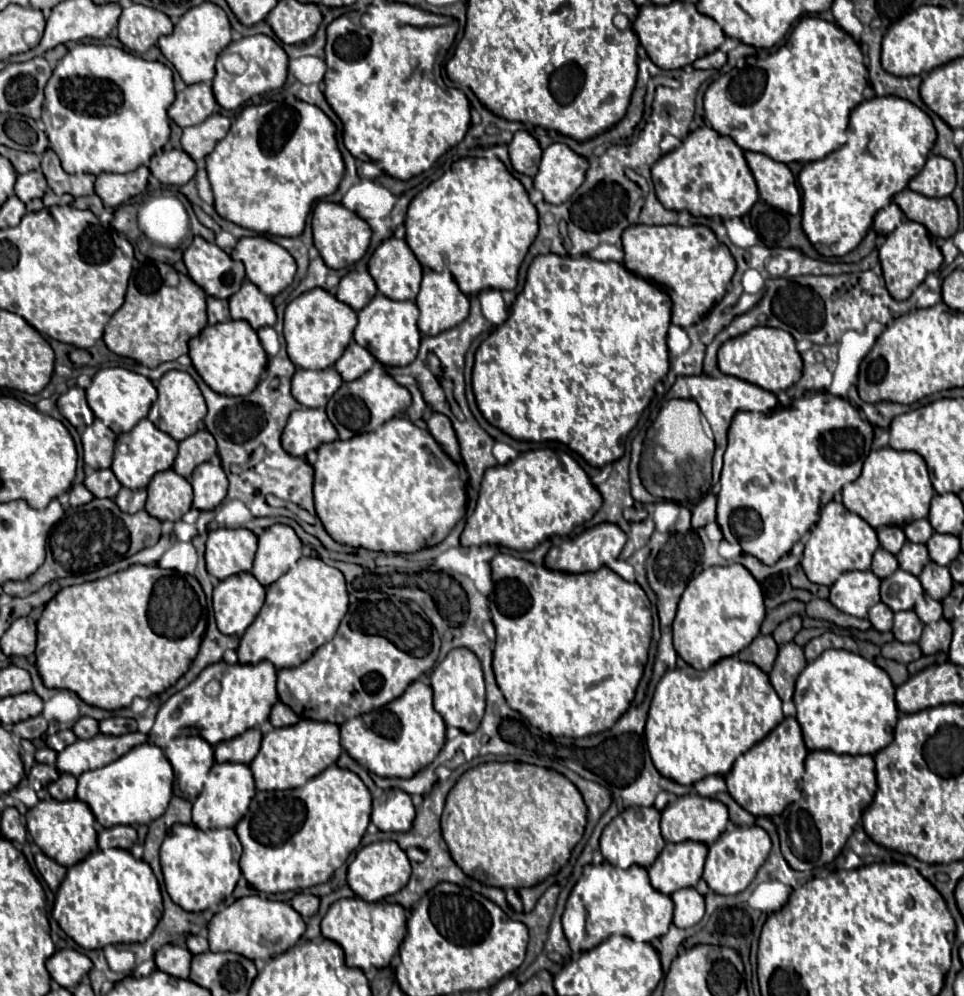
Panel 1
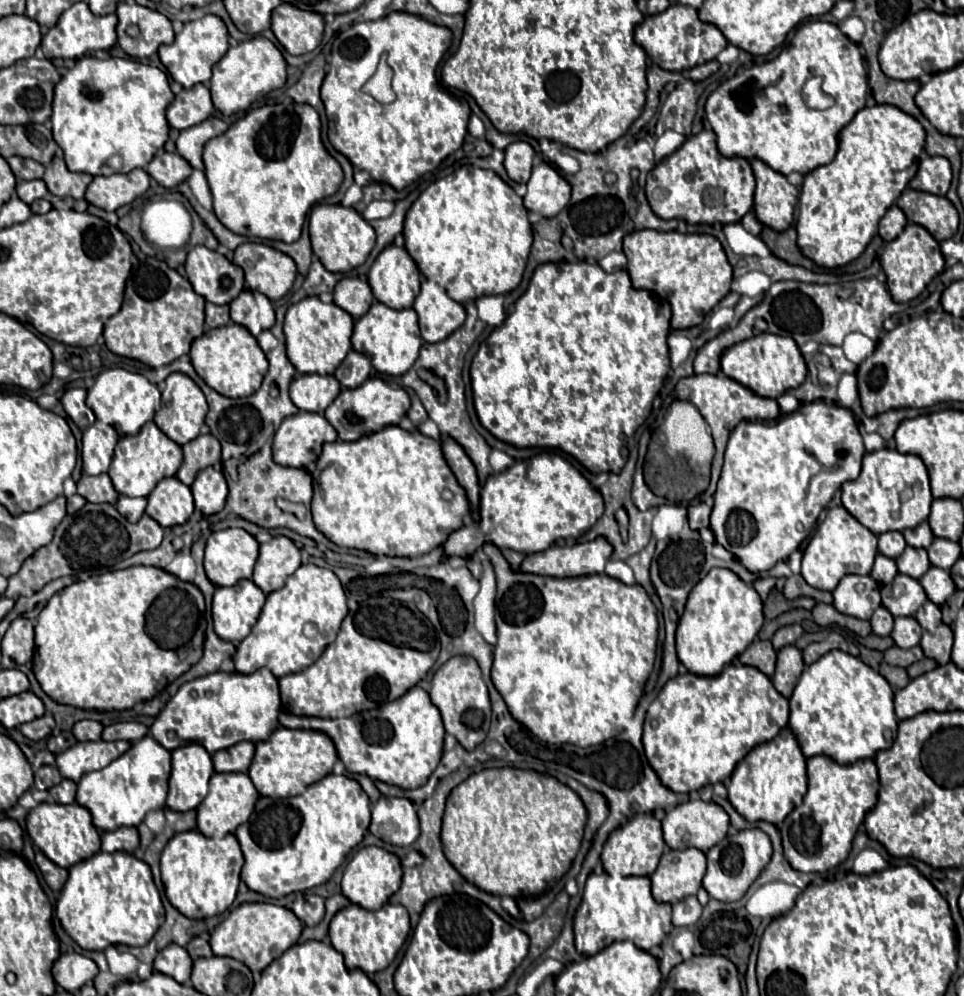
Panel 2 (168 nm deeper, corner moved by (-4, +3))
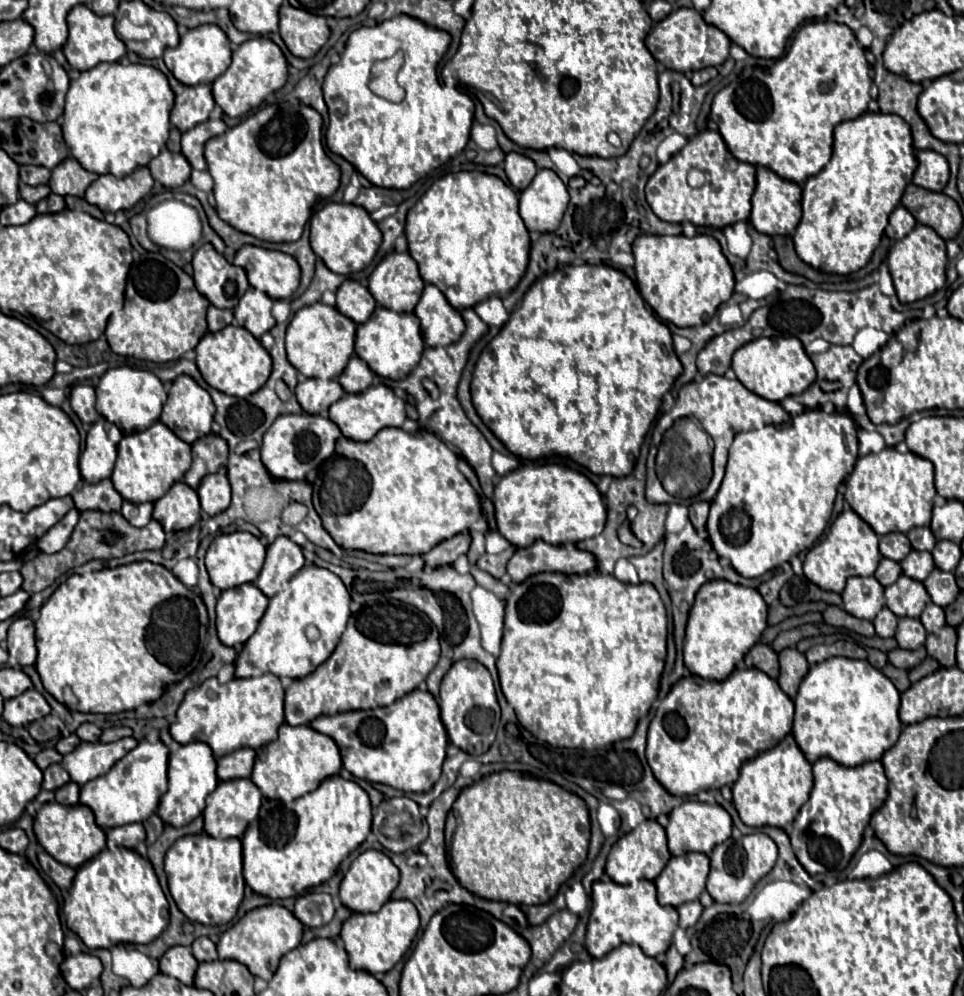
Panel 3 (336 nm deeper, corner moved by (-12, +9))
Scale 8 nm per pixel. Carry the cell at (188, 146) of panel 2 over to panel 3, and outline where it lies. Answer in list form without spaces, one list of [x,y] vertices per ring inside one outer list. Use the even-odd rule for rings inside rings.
[[[207,120],[207,122],[197,124],[195,128],[183,132],[181,152],[193,168],[197,168],[197,170],[207,168],[207,162],[205,162],[205,156],[203,156],[203,146],[209,138],[223,134],[225,130],[227,130],[227,124],[223,120]]]

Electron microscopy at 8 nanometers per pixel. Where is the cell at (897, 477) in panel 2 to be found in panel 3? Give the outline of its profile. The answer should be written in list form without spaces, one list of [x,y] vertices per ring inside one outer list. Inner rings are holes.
[[[883,448],[883,452],[873,452],[861,456],[855,464],[853,474],[847,478],[845,500],[849,506],[881,536],[889,532],[909,532],[915,526],[927,526],[931,522],[935,484],[933,484],[933,464],[927,458],[921,458],[913,452],[897,452],[895,448]]]

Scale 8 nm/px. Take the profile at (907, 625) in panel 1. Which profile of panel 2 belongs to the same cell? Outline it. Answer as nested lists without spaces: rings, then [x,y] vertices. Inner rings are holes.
[[[895,618],[895,628],[891,632],[891,638],[899,648],[913,648],[921,640],[921,626],[915,622],[915,618]]]

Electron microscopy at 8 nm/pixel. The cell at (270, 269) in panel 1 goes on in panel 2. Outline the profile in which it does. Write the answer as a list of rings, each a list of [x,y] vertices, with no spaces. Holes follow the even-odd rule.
[[[253,242],[235,248],[233,264],[243,268],[247,288],[265,294],[273,302],[291,290],[297,274],[297,266],[287,254]]]

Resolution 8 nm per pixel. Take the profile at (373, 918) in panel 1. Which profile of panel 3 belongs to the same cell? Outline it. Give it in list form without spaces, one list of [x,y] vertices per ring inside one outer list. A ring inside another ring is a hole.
[[[389,900],[377,912],[353,912],[341,928],[341,940],[349,954],[349,962],[369,974],[385,974],[391,970],[407,952],[420,927],[417,908],[409,900]]]

